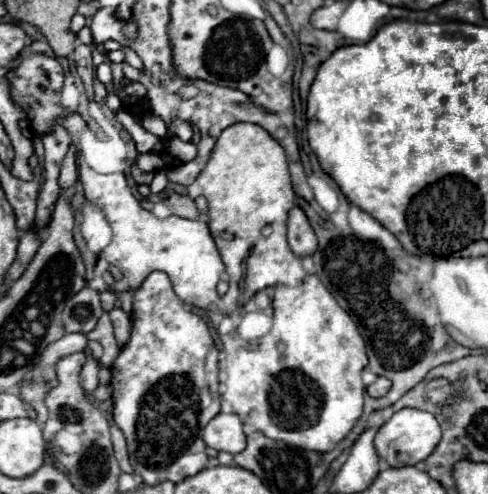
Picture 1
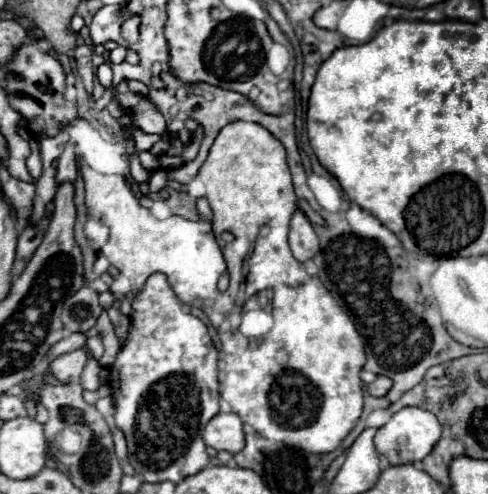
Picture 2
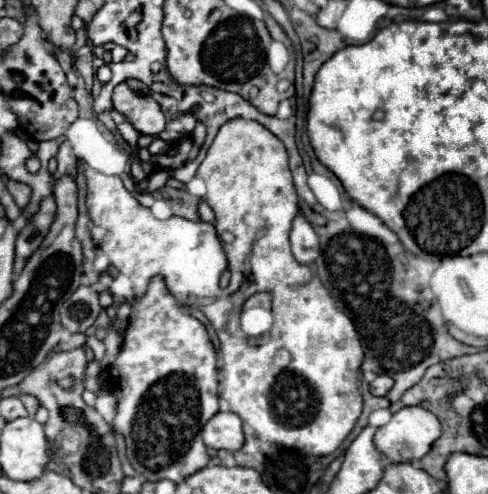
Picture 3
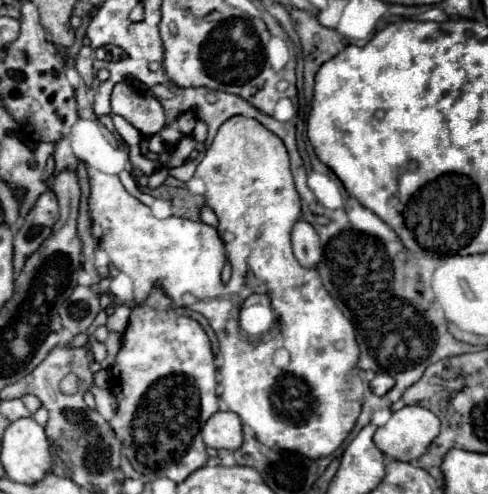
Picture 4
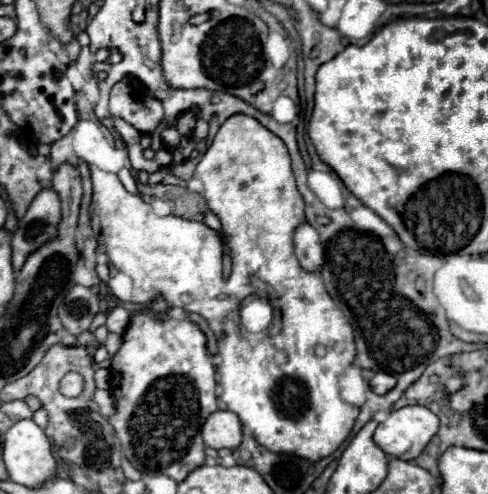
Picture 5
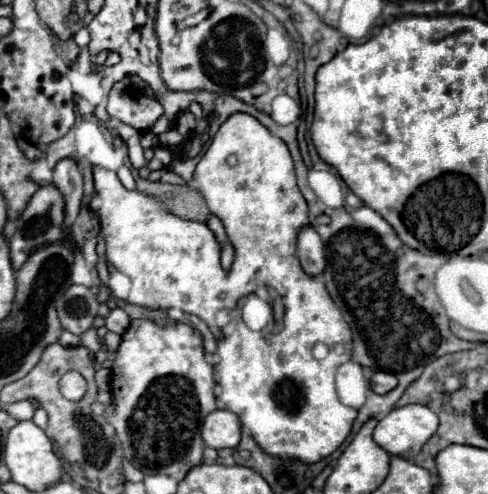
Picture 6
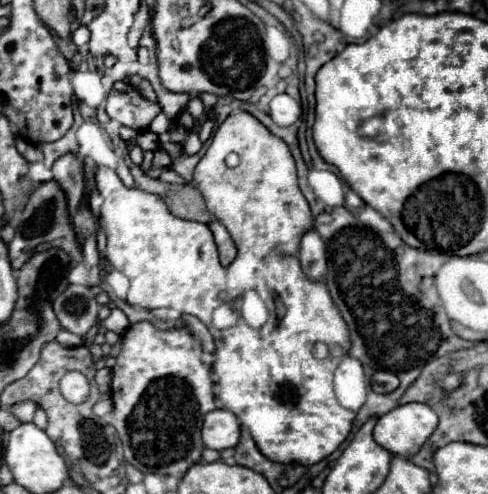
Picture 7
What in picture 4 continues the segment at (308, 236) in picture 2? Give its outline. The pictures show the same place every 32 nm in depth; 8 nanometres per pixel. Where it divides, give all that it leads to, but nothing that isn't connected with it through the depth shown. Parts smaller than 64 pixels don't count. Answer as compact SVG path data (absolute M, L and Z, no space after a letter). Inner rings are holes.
M304 220L296 222L294 232L292 232L292 248L294 248L296 260L304 268L316 268L318 266L318 262L322 258L320 238L308 222L304 222Z

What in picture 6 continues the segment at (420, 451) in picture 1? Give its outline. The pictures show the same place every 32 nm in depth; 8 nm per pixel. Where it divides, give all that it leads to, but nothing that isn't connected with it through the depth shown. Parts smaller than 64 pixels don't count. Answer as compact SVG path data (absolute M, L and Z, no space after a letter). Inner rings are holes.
M406 404L386 414L374 428L374 440L390 456L412 460L438 428L438 416L424 404Z

